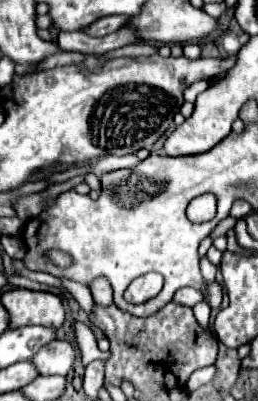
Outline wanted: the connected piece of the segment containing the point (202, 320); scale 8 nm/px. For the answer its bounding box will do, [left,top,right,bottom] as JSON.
[192,300,212,334]

